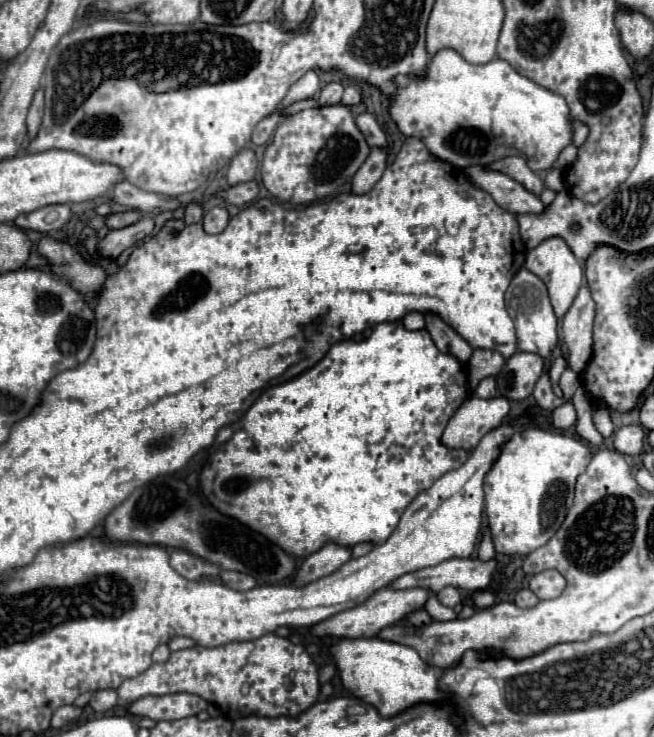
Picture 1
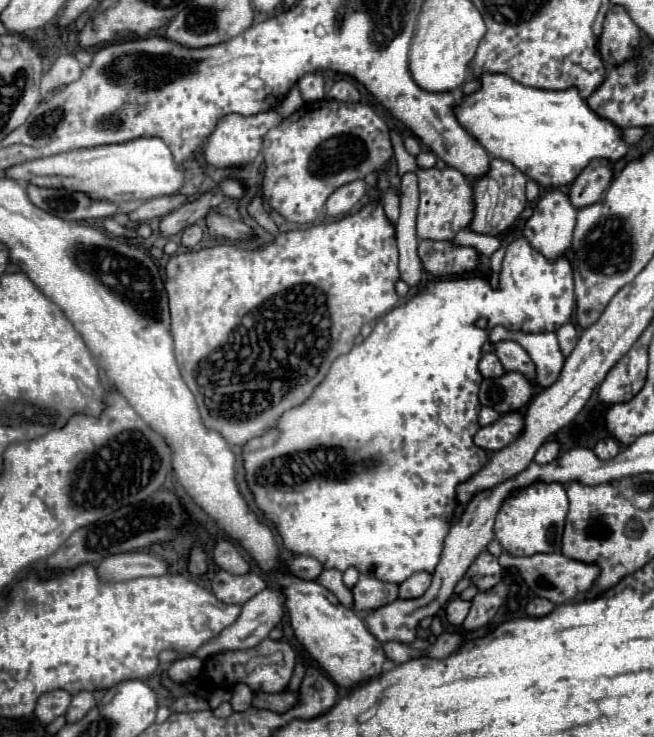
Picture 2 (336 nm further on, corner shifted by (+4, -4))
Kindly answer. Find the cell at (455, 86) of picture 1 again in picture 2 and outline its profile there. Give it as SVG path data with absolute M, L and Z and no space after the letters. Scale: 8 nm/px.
M483 75L481 81L481 89L457 105L459 123L487 149L489 155L513 163L521 173L543 187L567 187L593 159L615 163L629 151L629 145L623 141L623 129L599 117L575 87L565 91L533 89L509 79L507 75Z

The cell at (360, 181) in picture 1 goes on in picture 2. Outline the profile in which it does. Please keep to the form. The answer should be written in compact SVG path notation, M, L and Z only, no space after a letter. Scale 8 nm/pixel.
M353 181L353 183L347 183L347 185L339 187L337 191L333 191L325 203L327 215L335 217L335 215L349 213L359 203L359 199L365 195L365 189L367 189L365 181Z

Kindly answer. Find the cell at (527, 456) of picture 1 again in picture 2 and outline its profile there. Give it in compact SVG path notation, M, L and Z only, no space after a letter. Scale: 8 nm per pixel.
M533 483L531 487L513 493L503 503L495 519L495 537L501 547L515 557L561 551L561 535L567 509L567 493L561 483Z

